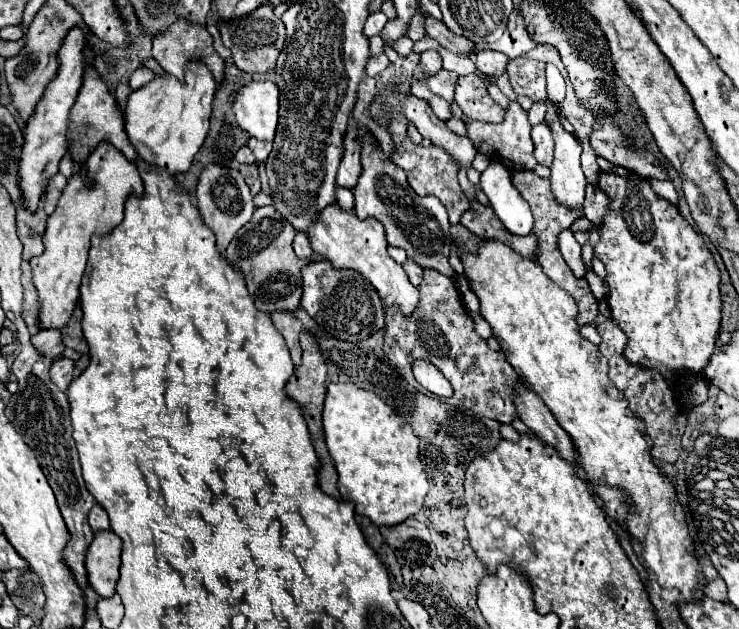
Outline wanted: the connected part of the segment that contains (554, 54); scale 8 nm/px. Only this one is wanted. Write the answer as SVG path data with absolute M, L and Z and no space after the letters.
M538 44L534 50L528 52L528 56L536 58L536 60L542 60L542 62L552 62L566 76L566 68L564 68L564 64L562 64L562 60L558 56L558 50L554 46L550 46L550 44Z

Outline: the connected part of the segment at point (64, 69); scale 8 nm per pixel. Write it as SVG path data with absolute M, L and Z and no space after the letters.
M72 28L60 48L60 66L54 80L48 84L48 90L44 92L44 98L40 100L40 106L36 108L36 114L32 116L32 122L28 122L24 130L24 144L22 154L18 160L18 176L20 176L20 190L22 190L22 204L28 212L36 212L38 202L42 194L46 192L46 186L50 178L58 172L58 162L68 152L66 144L66 130L68 130L68 112L76 102L78 90L82 86L84 76L84 64L88 62L84 56L84 34L78 28Z

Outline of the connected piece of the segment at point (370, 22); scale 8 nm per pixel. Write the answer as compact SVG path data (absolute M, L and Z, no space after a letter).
M384 12L370 14L370 16L368 16L368 20L366 20L366 24L364 24L364 36L366 36L366 38L370 38L370 36L380 34L386 22L388 22L388 18L386 18L386 14L384 14Z

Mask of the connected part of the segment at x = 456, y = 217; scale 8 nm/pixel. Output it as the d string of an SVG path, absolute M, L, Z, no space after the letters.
M396 112L388 118L388 134L392 136L392 142L394 142L394 154L390 160L406 172L408 184L418 196L436 196L446 206L450 224L458 224L462 214L470 208L470 202L466 200L464 192L460 190L460 184L456 178L456 174L458 174L456 162L438 146L426 148L422 144L414 144L406 134L406 124L408 124L408 120L400 112Z

